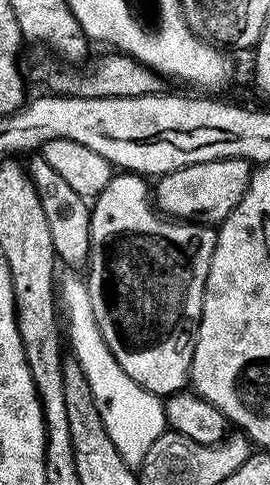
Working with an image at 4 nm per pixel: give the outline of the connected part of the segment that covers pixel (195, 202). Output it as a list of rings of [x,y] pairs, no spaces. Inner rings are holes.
[[[247,159],[202,161],[161,175],[154,183],[154,203],[165,216],[205,225],[219,225],[244,199],[254,167]]]

